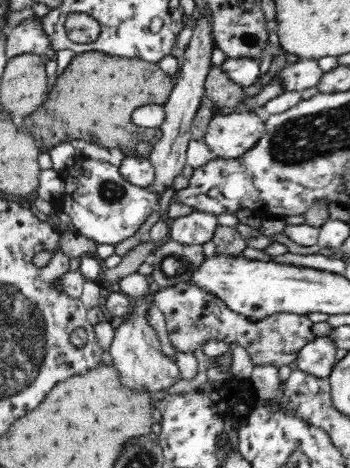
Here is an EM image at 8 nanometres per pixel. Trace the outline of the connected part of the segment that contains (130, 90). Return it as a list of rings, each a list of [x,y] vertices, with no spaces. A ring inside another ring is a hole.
[[[97,51],[76,54],[48,90],[41,107],[31,115],[22,116],[21,126],[34,138],[41,153],[50,154],[55,146],[75,139],[106,149],[119,148],[124,156],[141,156],[137,146],[147,142],[153,147],[162,137],[162,130],[160,126],[145,128],[131,124],[131,114],[151,104],[164,106],[174,81],[157,62],[119,58]]]

